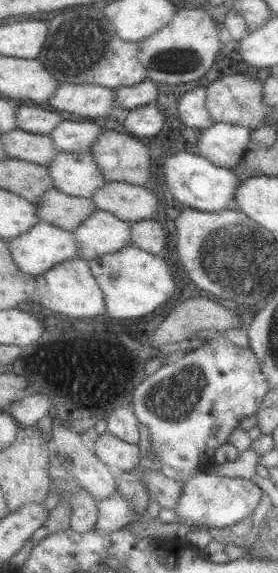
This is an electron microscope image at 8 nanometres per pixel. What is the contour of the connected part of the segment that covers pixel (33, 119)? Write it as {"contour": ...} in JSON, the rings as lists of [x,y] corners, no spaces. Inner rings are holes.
{"contour":[[[26,105],[20,107],[18,112],[18,127],[30,133],[52,136],[58,126],[66,121],[68,117],[58,110],[51,109],[45,105]]]}

